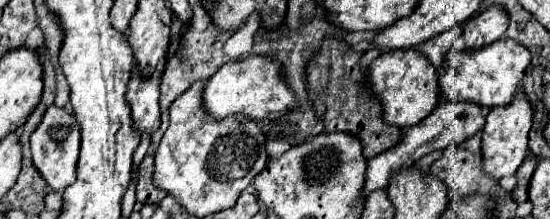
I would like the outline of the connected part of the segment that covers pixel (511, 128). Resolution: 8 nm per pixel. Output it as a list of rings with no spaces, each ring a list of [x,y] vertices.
[[[519,88],[513,100],[505,108],[493,108],[487,114],[487,124],[483,128],[483,170],[487,176],[499,180],[503,176],[513,176],[527,156],[527,136],[533,122],[533,108],[527,94]]]

